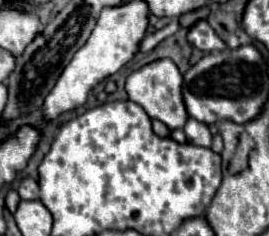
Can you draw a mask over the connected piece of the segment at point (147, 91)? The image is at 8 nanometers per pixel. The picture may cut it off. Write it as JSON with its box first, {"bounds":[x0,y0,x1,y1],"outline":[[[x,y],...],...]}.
{"bounds":[126,59,188,129],"outline":[[[170,59],[154,61],[154,63],[134,71],[126,79],[126,91],[128,91],[130,101],[142,105],[152,119],[166,123],[170,129],[182,129],[186,125],[188,111],[186,111],[184,99],[182,99],[182,73]]]}

